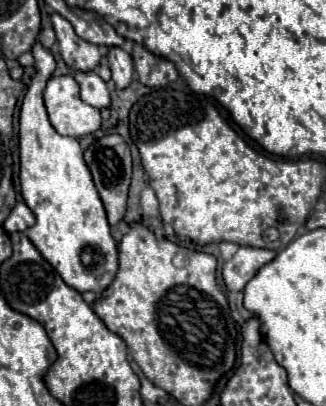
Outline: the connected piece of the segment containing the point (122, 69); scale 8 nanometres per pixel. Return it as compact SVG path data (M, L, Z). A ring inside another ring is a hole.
M108 48L108 60L110 60L110 70L112 70L112 82L116 90L124 90L130 86L132 76L134 76L134 62L128 52L122 48Z

